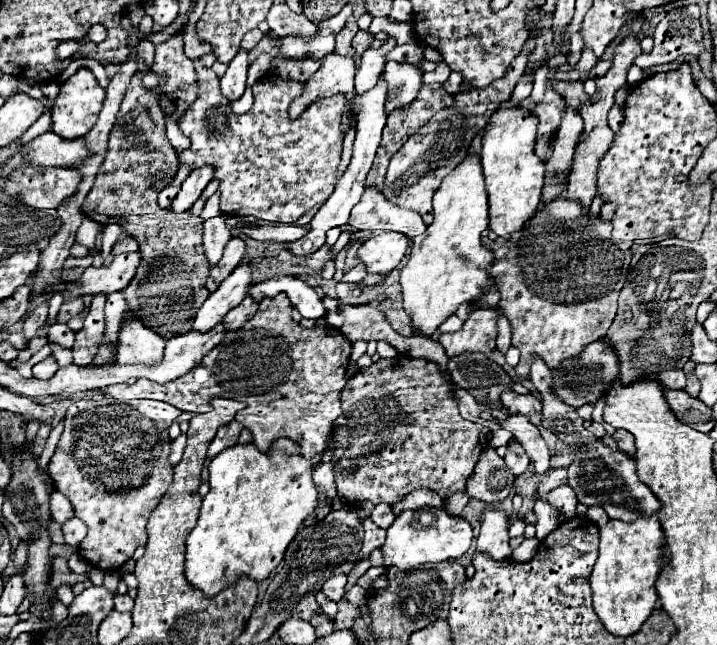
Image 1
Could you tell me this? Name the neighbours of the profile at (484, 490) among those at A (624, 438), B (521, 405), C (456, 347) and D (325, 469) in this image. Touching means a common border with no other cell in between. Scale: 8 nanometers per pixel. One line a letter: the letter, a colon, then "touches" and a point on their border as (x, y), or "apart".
A: apart
B: apart
C: apart
D: apart

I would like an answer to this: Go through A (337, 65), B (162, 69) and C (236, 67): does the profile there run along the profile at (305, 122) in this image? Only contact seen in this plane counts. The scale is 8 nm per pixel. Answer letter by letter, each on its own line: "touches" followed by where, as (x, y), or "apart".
A: touches (312, 102)
B: touches (197, 91)
C: touches (222, 92)

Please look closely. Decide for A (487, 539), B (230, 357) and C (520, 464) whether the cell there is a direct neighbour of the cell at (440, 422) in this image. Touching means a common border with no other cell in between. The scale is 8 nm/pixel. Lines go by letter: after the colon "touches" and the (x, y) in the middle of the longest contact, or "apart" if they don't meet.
A: apart
B: touches (341, 408)
C: apart

